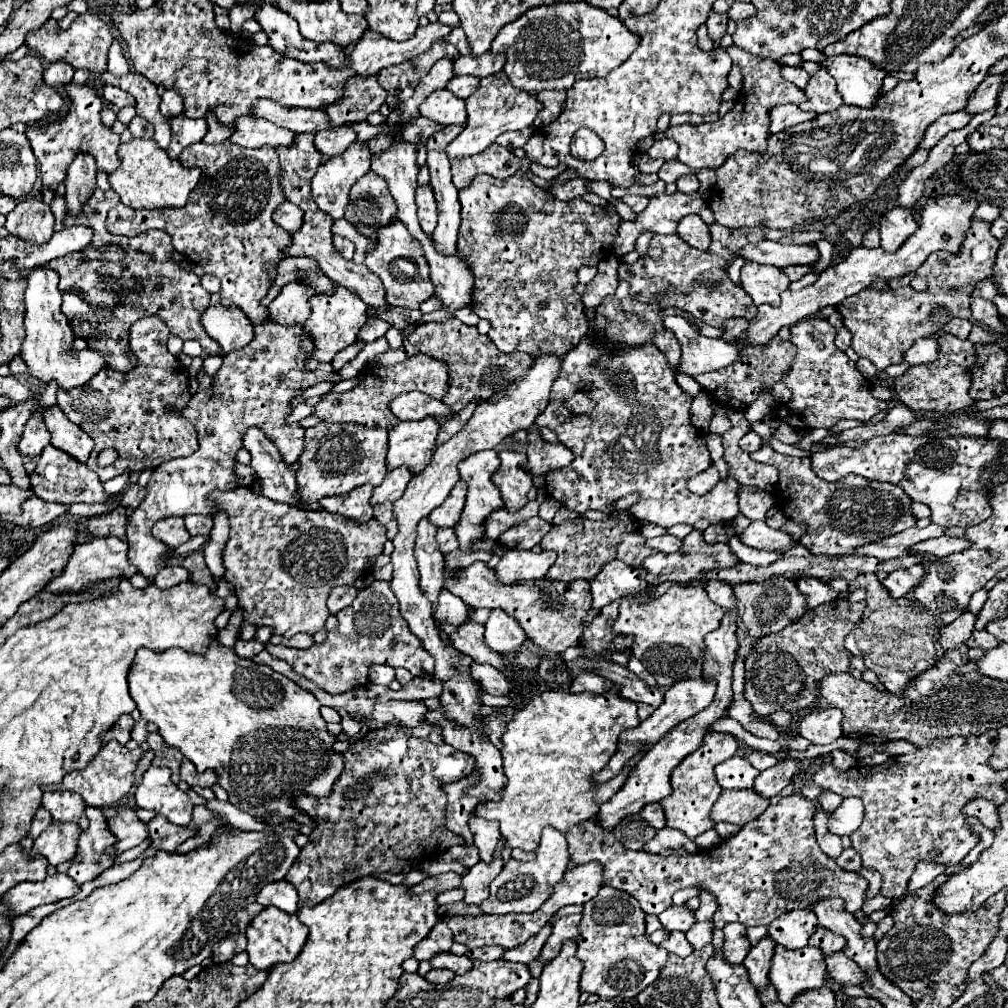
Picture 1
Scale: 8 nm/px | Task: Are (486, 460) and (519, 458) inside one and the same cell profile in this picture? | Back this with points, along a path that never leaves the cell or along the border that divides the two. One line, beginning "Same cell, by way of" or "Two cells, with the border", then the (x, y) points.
Two cells, with the border (498, 453), (500, 465), (493, 473), (492, 480), (495, 487), (501, 492), (504, 506)

